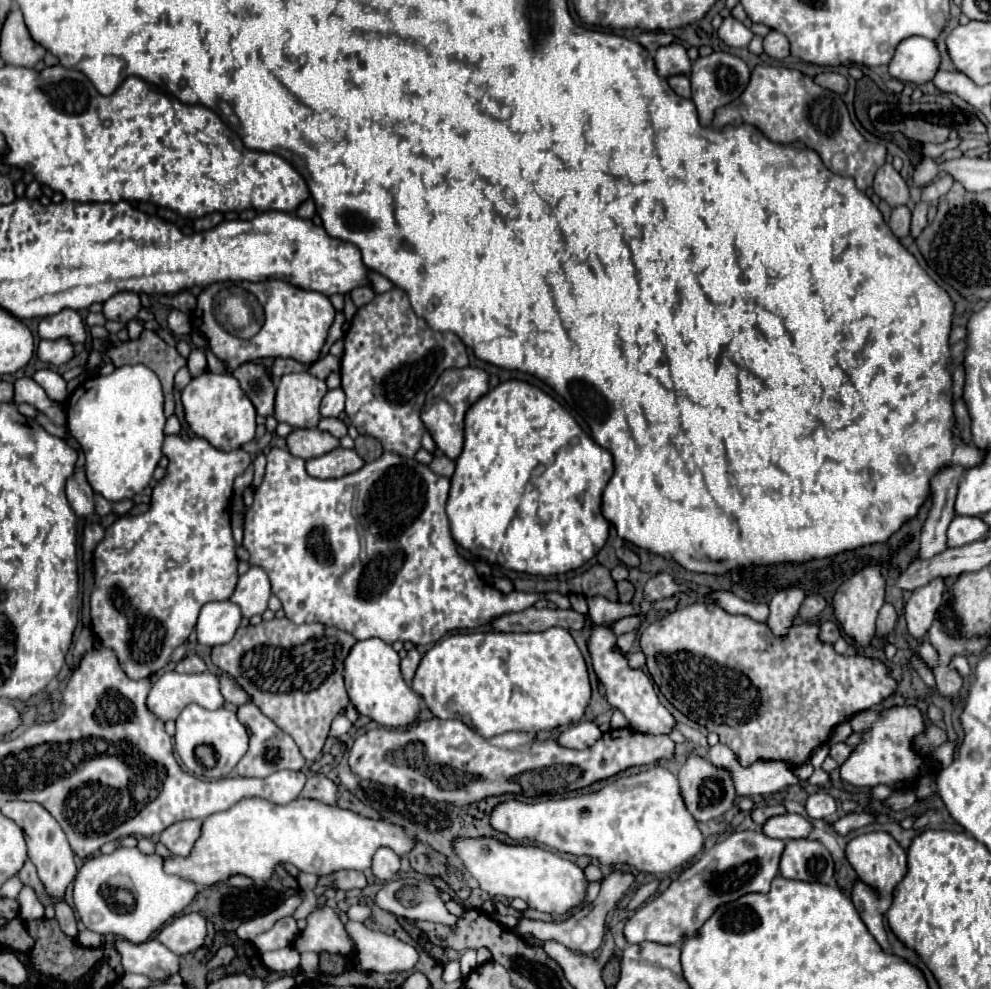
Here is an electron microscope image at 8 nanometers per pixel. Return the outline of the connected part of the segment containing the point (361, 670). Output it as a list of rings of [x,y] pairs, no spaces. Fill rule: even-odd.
[[[380,638],[358,640],[344,660],[344,686],[354,708],[388,728],[412,724],[420,712],[420,698],[406,686],[400,674],[400,658],[396,650]]]

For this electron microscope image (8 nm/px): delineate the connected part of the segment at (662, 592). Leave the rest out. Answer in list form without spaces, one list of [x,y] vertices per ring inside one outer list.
[[[660,572],[656,576],[652,576],[646,586],[644,586],[644,592],[646,596],[656,602],[656,600],[664,600],[664,598],[670,598],[678,592],[684,592],[684,586],[676,582],[676,578],[672,574],[666,574],[666,572]]]

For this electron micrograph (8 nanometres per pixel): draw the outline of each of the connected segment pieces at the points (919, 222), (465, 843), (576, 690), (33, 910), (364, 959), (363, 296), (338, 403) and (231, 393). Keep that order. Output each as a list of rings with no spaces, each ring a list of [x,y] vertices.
[[[918,204],[916,210],[914,210],[914,214],[912,214],[912,226],[910,226],[910,234],[912,234],[912,238],[918,238],[920,232],[922,232],[922,228],[928,224],[926,214],[928,214],[926,204]]]
[[[478,836],[478,838],[456,838],[452,842],[454,854],[462,860],[466,872],[478,882],[478,886],[490,896],[522,898],[530,908],[564,916],[580,902],[586,894],[586,876],[570,860],[552,854],[550,850],[538,846],[510,846],[496,838]]]
[[[564,628],[544,632],[504,634],[504,632],[470,632],[450,634],[436,642],[416,670],[412,690],[422,696],[428,710],[438,718],[458,718],[470,724],[480,736],[492,738],[504,732],[538,732],[568,726],[584,716],[590,702],[590,680],[582,652]]]
[[[26,886],[22,888],[22,892],[18,894],[18,902],[20,902],[20,920],[22,922],[44,918],[44,906],[38,902],[34,892],[30,892],[30,888],[26,888]]]
[[[348,920],[346,922],[346,930],[350,932],[350,936],[356,940],[356,956],[354,960],[360,964],[362,970],[366,972],[404,972],[404,970],[412,970],[418,962],[418,950],[406,942],[402,942],[400,938],[396,936],[390,936],[390,934],[384,934],[384,932],[374,932],[374,930],[368,930],[364,924],[360,922],[352,922]]]
[[[364,286],[364,288],[356,288],[356,290],[352,290],[352,292],[350,292],[350,298],[352,298],[354,306],[356,306],[356,308],[360,308],[360,306],[368,304],[368,302],[374,298],[374,290],[372,290],[370,286]]]
[[[340,388],[328,390],[320,404],[322,418],[338,418],[344,412],[344,392]]]
[[[204,370],[182,390],[182,404],[190,430],[200,438],[210,440],[216,448],[240,448],[256,434],[256,408],[232,374],[214,374]]]

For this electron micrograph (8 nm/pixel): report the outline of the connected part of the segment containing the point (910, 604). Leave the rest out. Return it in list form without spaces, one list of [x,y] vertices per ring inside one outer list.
[[[934,578],[926,586],[920,586],[912,592],[912,596],[906,602],[906,622],[908,622],[908,632],[914,638],[926,636],[928,628],[932,626],[932,620],[936,616],[938,604],[942,602],[944,594],[944,578]]]

